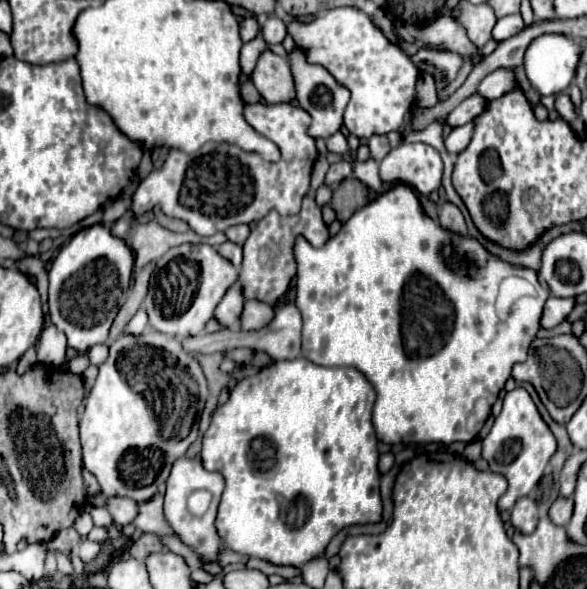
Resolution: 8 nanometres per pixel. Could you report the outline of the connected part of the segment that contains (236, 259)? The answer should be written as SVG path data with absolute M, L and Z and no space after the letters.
M225 241L223 245L217 247L217 251L219 251L225 259L229 259L237 269L241 269L241 261L243 261L243 249L241 249L241 245L235 245L235 243L231 243L231 241Z

